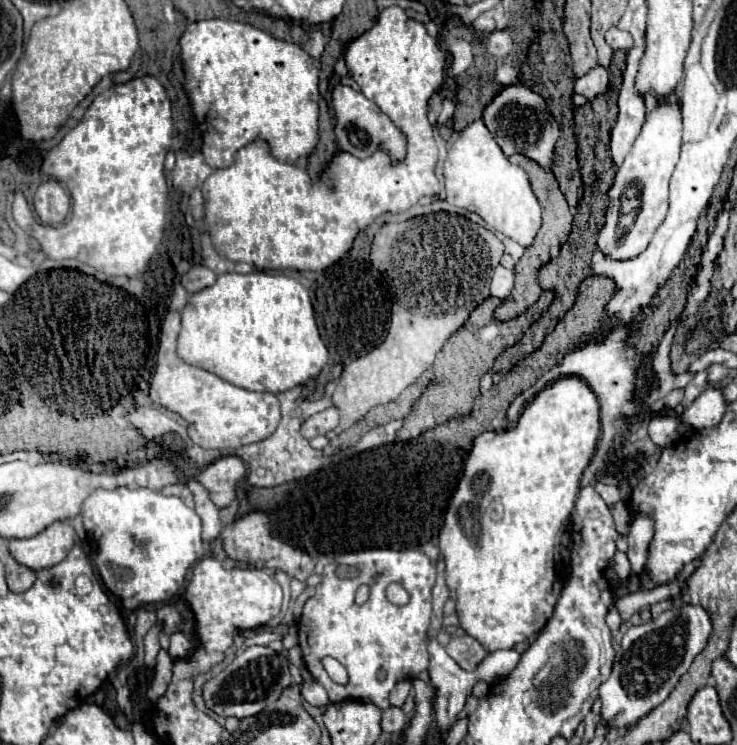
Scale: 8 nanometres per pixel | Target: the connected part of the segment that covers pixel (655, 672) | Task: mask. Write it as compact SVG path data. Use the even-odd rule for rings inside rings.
M678 605L678 609L672 607L654 621L630 627L622 637L608 681L600 685L600 723L610 729L628 727L656 709L672 693L694 657L706 647L710 631L708 613L696 605Z

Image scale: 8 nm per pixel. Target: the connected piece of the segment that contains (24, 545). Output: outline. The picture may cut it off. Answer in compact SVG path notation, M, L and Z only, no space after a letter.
M64 521L52 523L42 533L30 539L8 541L12 557L34 571L48 569L64 561L74 545L76 545L76 531Z

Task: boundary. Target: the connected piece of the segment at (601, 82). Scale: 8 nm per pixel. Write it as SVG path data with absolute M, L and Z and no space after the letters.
M594 67L590 73L586 73L584 77L576 79L576 87L574 91L584 95L588 101L592 101L596 95L606 93L608 89L608 71L604 67Z

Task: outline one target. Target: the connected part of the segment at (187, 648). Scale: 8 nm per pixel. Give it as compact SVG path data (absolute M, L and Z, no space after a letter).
M174 633L170 637L168 653L172 655L172 659L184 659L190 655L190 651L192 651L192 643L190 643L190 639L184 637L184 633Z

